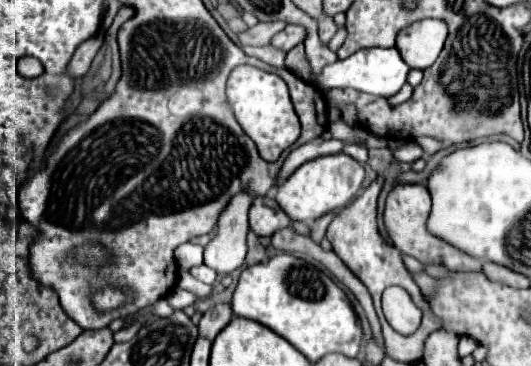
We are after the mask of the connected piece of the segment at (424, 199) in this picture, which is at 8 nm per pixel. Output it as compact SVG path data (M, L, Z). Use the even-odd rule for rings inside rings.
M402 183L394 187L386 199L386 209L384 209L384 225L394 241L394 247L400 249L406 255L416 257L420 263L434 263L434 265L444 265L452 271L480 271L482 261L452 247L450 243L442 241L440 237L432 235L426 229L426 219L430 215L430 193L426 185L410 185Z

